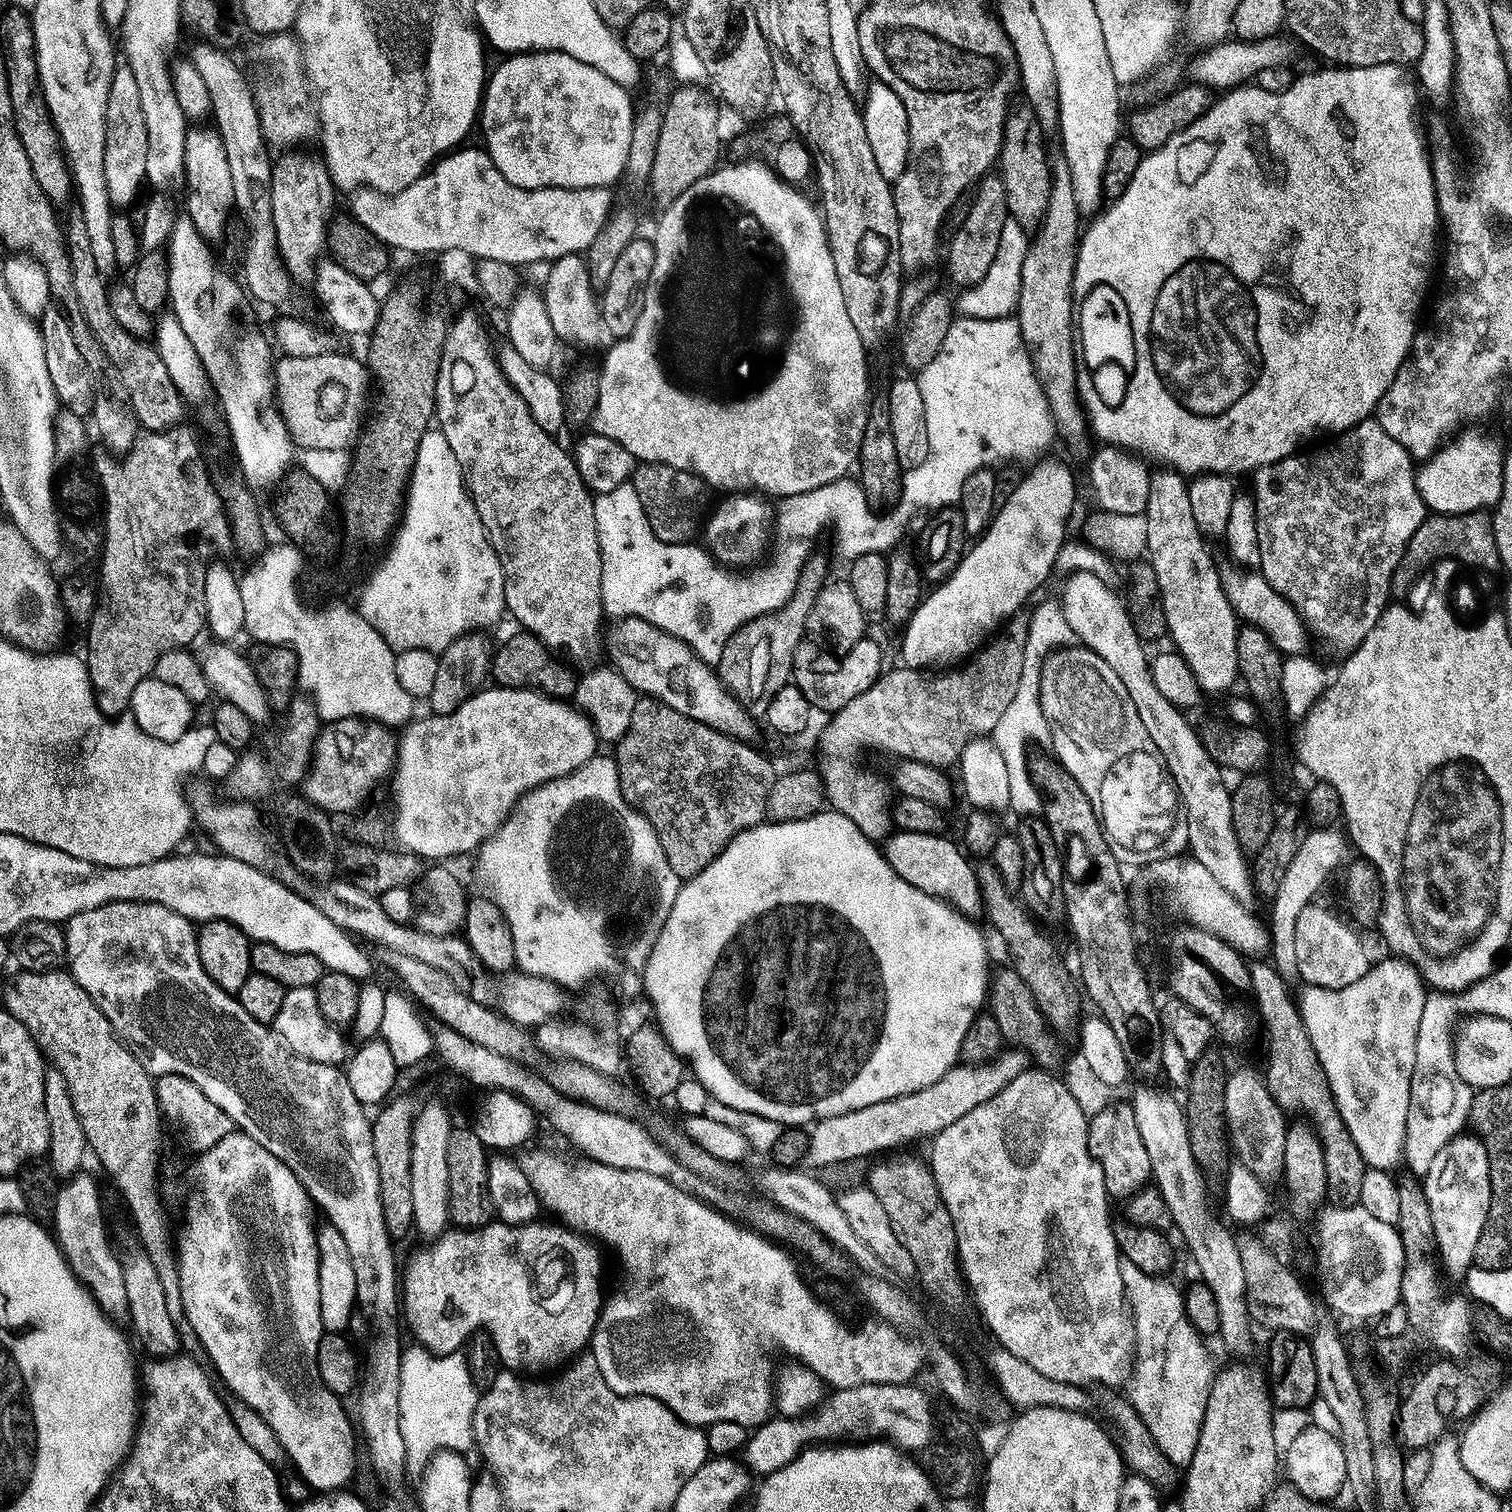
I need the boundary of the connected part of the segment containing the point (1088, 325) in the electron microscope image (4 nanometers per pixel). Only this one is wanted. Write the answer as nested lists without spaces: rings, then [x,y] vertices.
[[[1096,284],[1081,300],[1076,310],[1076,332],[1083,365],[1093,370],[1104,364],[1116,364],[1130,374],[1136,365],[1136,351],[1129,311],[1126,310],[1122,296],[1112,286]]]

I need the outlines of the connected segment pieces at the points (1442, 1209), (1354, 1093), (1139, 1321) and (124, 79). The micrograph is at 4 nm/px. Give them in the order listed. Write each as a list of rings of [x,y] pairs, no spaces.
[[[1459,1134],[1446,1142],[1446,1146],[1438,1151],[1428,1173],[1422,1176],[1426,1202],[1430,1202],[1430,1218],[1434,1222],[1434,1238],[1436,1251],[1445,1273],[1463,1277],[1473,1267],[1472,1259],[1478,1244],[1478,1238],[1486,1226],[1486,1218],[1490,1210],[1492,1195],[1490,1194],[1490,1162],[1486,1154],[1486,1146],[1475,1134]]]
[[[1389,957],[1380,963],[1377,961],[1360,980],[1341,989],[1303,985],[1300,996],[1298,992],[1298,1007],[1311,1045],[1326,1071],[1336,1109],[1362,1154],[1365,1165],[1392,1172],[1405,1159],[1404,1144],[1416,1038],[1427,989],[1419,968],[1411,960]]]
[[[1123,1258],[1119,1262],[1119,1270],[1133,1325],[1133,1359],[1124,1386],[1125,1395],[1169,1460],[1186,1468],[1192,1463],[1194,1450],[1202,1442],[1206,1406],[1220,1366],[1217,1366],[1211,1350],[1206,1346],[1203,1335],[1189,1322],[1181,1289],[1179,1291],[1167,1277],[1148,1275]]]
[[[127,66],[117,67],[110,86],[105,118],[105,180],[113,205],[128,204],[136,196],[146,176],[146,122],[134,74]]]

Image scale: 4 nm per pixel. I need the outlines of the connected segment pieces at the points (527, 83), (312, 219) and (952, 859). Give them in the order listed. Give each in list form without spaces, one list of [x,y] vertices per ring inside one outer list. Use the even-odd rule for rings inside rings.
[[[526,52],[523,54],[512,54],[496,68],[496,73],[489,75],[486,80],[486,87],[478,113],[478,128],[484,131],[483,147],[488,153],[488,157],[494,162],[494,166],[512,184],[517,184],[519,188],[607,188],[615,185],[616,179],[624,176],[626,158],[630,154],[630,130],[632,129],[632,118],[634,107],[629,89],[623,84],[614,82],[602,74],[594,66],[586,62],[578,62],[565,52]]]
[[[288,150],[283,153],[284,156],[275,159],[269,187],[277,248],[284,268],[295,281],[309,281],[316,268],[314,260],[326,248],[326,227],[333,215],[332,208],[338,194],[328,168],[298,152]]]
[[[893,831],[883,841],[882,851],[888,864],[910,886],[922,890],[931,896],[937,896],[945,904],[952,905],[958,912],[963,912],[969,918],[981,915],[984,899],[980,896],[980,887],[973,861],[968,861],[960,853],[961,845],[947,840],[947,835]]]

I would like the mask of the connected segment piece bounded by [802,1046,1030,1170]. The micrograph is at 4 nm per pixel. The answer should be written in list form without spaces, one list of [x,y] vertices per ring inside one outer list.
[[[1015,1046],[1009,1047],[1007,1050],[997,1052],[991,1060],[983,1064],[957,1063],[956,1067],[946,1074],[942,1074],[942,1078],[938,1078],[938,1082],[930,1082],[930,1086],[922,1086],[922,1090],[914,1090],[905,1096],[874,1102],[874,1106],[862,1106],[862,1110],[850,1110],[846,1114],[834,1114],[830,1118],[815,1121],[808,1132],[808,1146],[804,1149],[803,1163],[809,1169],[818,1170],[816,1168],[828,1168],[831,1164],[842,1164],[846,1160],[860,1160],[863,1156],[872,1156],[875,1152],[882,1152],[886,1148],[906,1144],[918,1136],[935,1137],[936,1133],[956,1122],[958,1118],[962,1118],[962,1114],[966,1114],[974,1106],[978,1106],[992,1098],[994,1094],[998,1094],[1010,1082],[1014,1082],[1014,1078],[1018,1078],[1018,1074],[1022,1074],[1030,1067],[1030,1057],[1027,1051]]]

